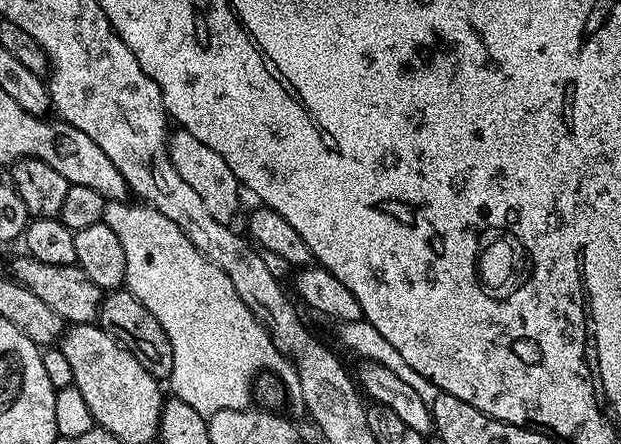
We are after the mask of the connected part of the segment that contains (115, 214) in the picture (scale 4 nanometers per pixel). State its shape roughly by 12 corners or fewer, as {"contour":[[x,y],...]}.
{"contour":[[108,200],[124,286],[171,341],[172,394],[246,410],[287,367],[175,221]]}

